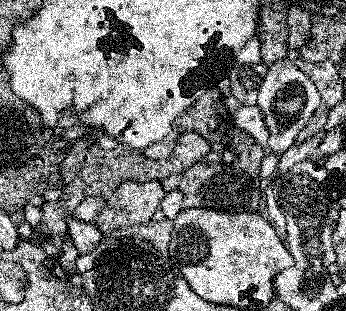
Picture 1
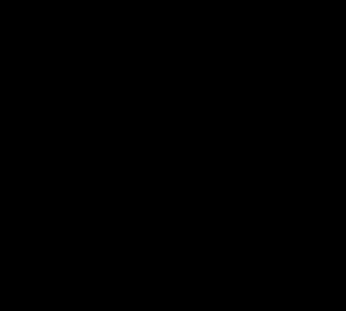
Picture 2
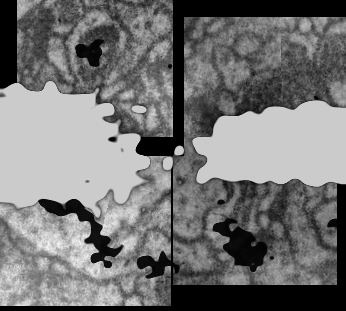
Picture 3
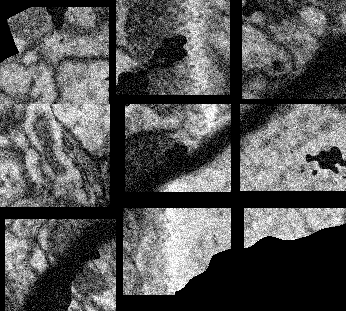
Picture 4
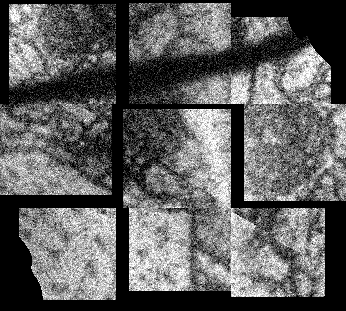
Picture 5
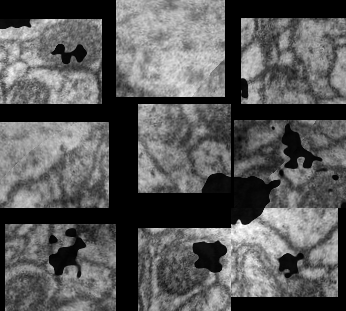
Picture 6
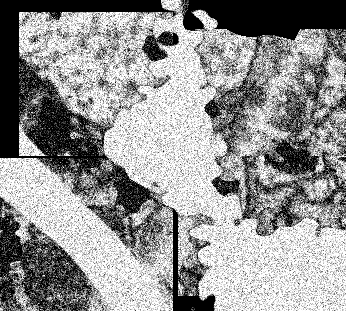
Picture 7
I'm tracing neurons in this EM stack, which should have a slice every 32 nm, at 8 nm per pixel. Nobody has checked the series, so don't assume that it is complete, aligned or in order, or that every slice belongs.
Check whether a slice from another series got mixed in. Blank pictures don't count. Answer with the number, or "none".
none

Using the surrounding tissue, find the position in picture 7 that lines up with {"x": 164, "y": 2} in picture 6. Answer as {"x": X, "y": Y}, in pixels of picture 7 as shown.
{"x": 82, "y": 42}

